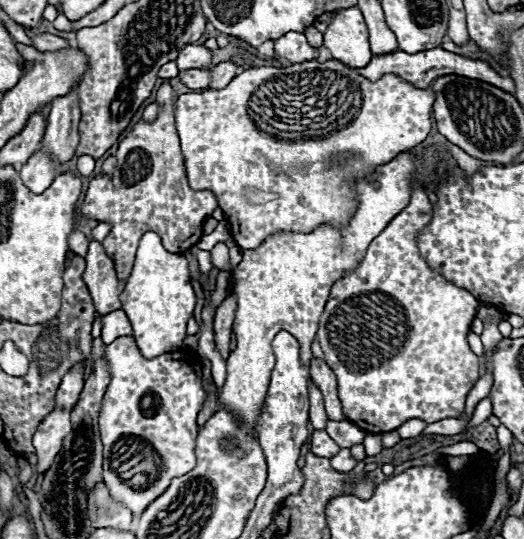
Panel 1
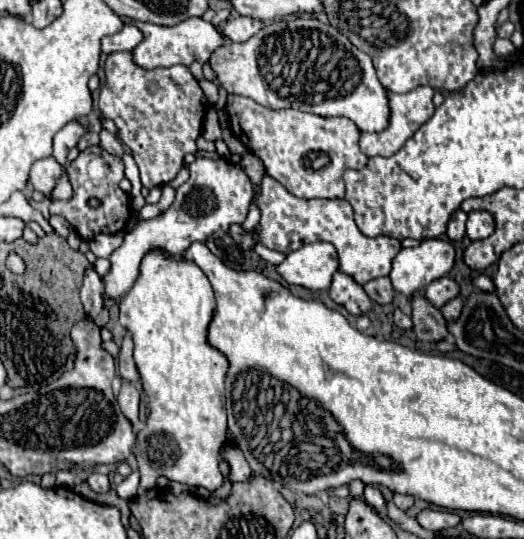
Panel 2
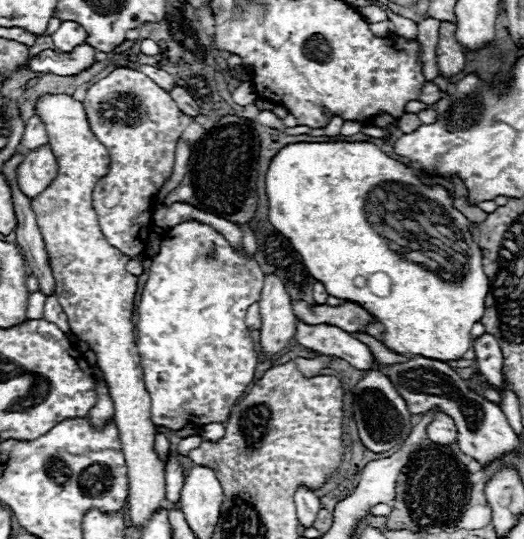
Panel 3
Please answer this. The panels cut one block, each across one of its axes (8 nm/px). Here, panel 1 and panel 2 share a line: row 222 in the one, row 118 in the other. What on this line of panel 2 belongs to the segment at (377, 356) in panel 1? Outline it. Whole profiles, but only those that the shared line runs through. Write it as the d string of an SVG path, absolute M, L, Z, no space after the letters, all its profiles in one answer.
M418 86L416 90L410 90L406 94L392 94L392 92L386 92L388 94L388 106L390 106L390 122L388 122L388 128L382 130L382 132L376 132L376 134L368 134L368 132L362 132L360 134L360 150L370 158L370 156L392 156L396 154L402 144L434 114L434 104L432 104L432 96L434 96L434 88L432 86Z

